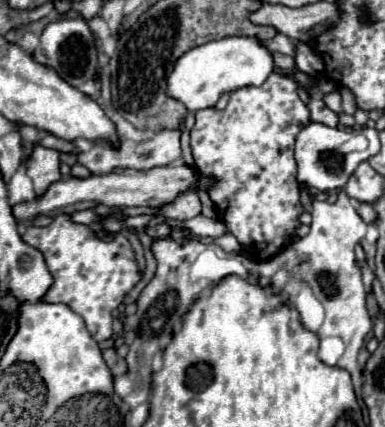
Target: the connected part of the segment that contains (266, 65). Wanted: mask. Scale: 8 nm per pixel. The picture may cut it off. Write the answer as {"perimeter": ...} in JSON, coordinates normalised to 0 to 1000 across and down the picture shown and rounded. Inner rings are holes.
{"perimeter":[[[574,89],[558,98],[538,98],[527,108],[496,112],[460,145],[449,169],[434,183],[434,225],[470,234],[486,253],[481,307],[470,316],[473,365],[488,389],[512,393],[494,344],[494,302],[501,276],[527,253],[553,253],[579,220],[600,220],[631,201],[678,201],[694,178],[709,169],[704,122],[678,108],[673,89]]]}

